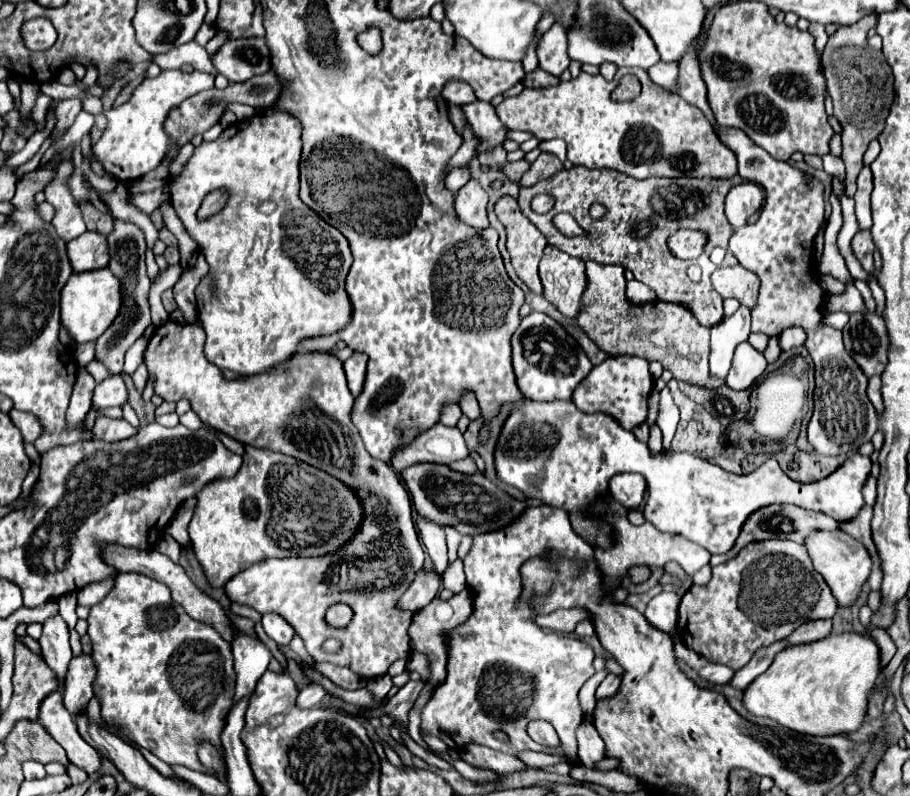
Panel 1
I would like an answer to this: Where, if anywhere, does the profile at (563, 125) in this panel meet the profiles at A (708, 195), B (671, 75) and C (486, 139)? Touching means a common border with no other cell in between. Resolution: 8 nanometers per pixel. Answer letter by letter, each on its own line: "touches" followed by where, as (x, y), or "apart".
A: touches (653, 176)
B: touches (659, 85)
C: touches (500, 120)

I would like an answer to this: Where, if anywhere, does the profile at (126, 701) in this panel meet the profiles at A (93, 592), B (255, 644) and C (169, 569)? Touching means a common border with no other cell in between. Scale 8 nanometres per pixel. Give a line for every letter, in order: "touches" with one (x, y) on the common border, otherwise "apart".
A: touches (106, 595)
B: touches (234, 671)
C: touches (177, 603)

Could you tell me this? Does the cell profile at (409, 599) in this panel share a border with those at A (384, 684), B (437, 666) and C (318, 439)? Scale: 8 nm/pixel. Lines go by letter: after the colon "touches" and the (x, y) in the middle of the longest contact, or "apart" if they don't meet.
A: apart
B: touches (426, 604)
C: touches (405, 591)

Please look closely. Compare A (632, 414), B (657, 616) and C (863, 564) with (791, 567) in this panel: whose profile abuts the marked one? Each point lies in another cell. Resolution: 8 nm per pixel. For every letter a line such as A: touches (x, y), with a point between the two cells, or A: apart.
A: apart
B: touches (677, 613)
C: touches (820, 575)

